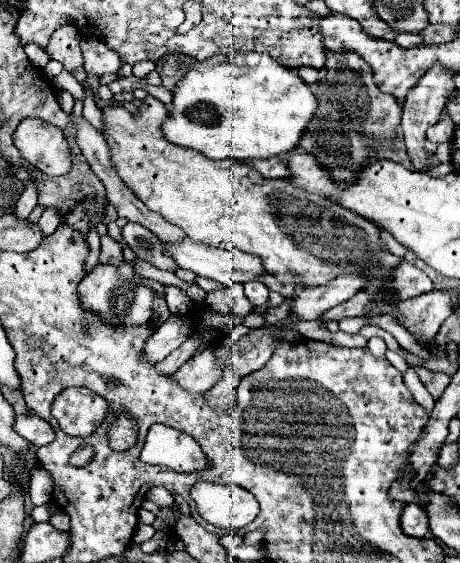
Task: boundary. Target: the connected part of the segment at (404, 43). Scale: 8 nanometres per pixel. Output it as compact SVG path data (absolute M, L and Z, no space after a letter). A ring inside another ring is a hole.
M405 33L396 35L395 42L402 48L412 48L425 44L420 35L408 35Z

